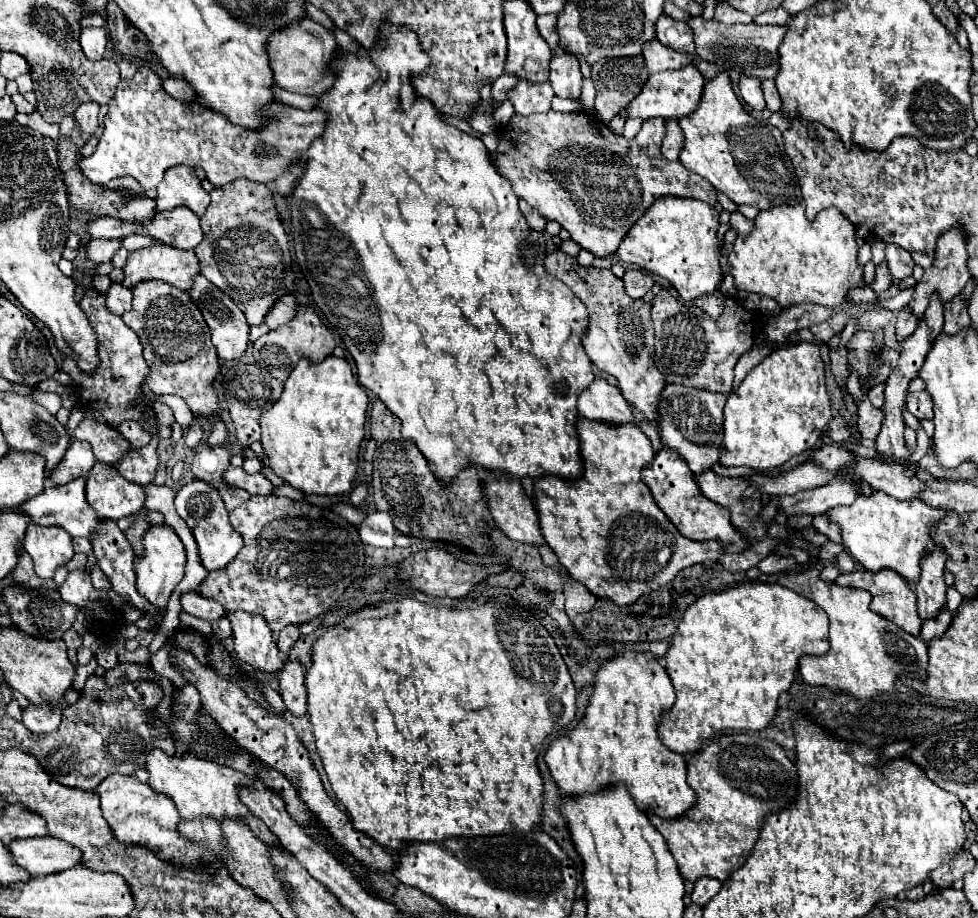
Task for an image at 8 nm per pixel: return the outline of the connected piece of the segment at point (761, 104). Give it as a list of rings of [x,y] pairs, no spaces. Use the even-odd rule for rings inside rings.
[[[741,76],[739,78],[739,90],[743,100],[755,108],[755,110],[763,110],[765,108],[765,100],[763,100],[763,90],[761,90],[761,82],[749,76]]]

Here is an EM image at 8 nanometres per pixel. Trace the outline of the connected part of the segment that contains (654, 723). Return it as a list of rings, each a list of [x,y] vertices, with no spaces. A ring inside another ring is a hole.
[[[623,652],[607,660],[595,674],[595,690],[581,724],[569,738],[557,738],[547,748],[545,762],[559,790],[581,798],[623,782],[641,812],[675,820],[691,810],[697,794],[687,784],[685,758],[669,752],[657,734],[659,720],[673,702],[673,684],[651,652]]]

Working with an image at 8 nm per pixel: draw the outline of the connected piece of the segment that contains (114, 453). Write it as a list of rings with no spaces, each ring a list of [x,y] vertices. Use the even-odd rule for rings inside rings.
[[[83,418],[77,424],[77,428],[73,430],[73,438],[89,442],[93,446],[95,458],[105,464],[113,464],[115,460],[121,460],[123,454],[131,450],[131,444],[117,430],[89,418]]]

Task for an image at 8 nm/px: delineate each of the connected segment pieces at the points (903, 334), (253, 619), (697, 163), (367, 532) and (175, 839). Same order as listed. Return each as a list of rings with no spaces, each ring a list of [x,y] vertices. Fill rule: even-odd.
[[[903,308],[897,316],[897,342],[903,342],[905,338],[909,338],[917,328],[917,320],[915,316],[911,316],[909,308]]]
[[[241,610],[229,612],[227,618],[233,626],[237,658],[249,664],[253,670],[277,674],[283,668],[283,658],[271,636],[271,630],[267,624],[263,624],[263,618]]]
[[[727,72],[715,76],[705,84],[699,108],[679,120],[685,134],[685,146],[679,154],[681,164],[703,176],[715,190],[729,196],[735,204],[749,204],[757,210],[771,210],[773,206],[789,206],[801,200],[799,180],[791,158],[785,154],[781,132],[773,126],[759,128],[755,118],[745,112],[743,104],[731,88]]]
[[[371,512],[359,524],[359,538],[363,544],[379,546],[379,548],[393,548],[395,544],[395,526],[387,512]]]
[[[111,774],[103,778],[93,792],[101,798],[103,818],[121,844],[149,848],[157,858],[171,862],[194,864],[201,859],[203,848],[199,848],[197,844],[183,844],[183,840],[179,840],[179,814],[175,812],[175,804],[171,804],[167,796],[157,796],[157,792],[151,790],[149,784],[139,782],[135,776]]]

